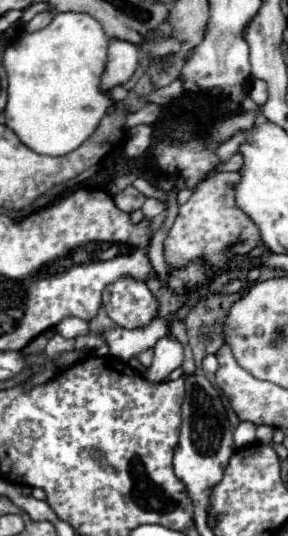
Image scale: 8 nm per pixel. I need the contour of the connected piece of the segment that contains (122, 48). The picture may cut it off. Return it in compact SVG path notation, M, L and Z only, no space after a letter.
M110 39L108 63L102 73L100 89L110 91L112 87L126 83L134 75L138 67L138 59L140 59L140 53L136 45L120 39Z

